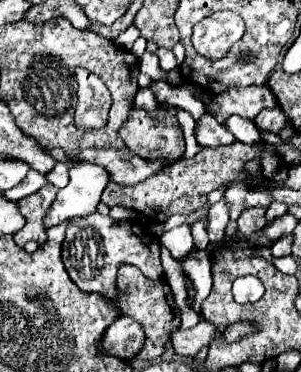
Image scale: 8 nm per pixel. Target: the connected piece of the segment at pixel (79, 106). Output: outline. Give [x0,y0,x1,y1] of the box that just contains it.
[76,68,112,128]

